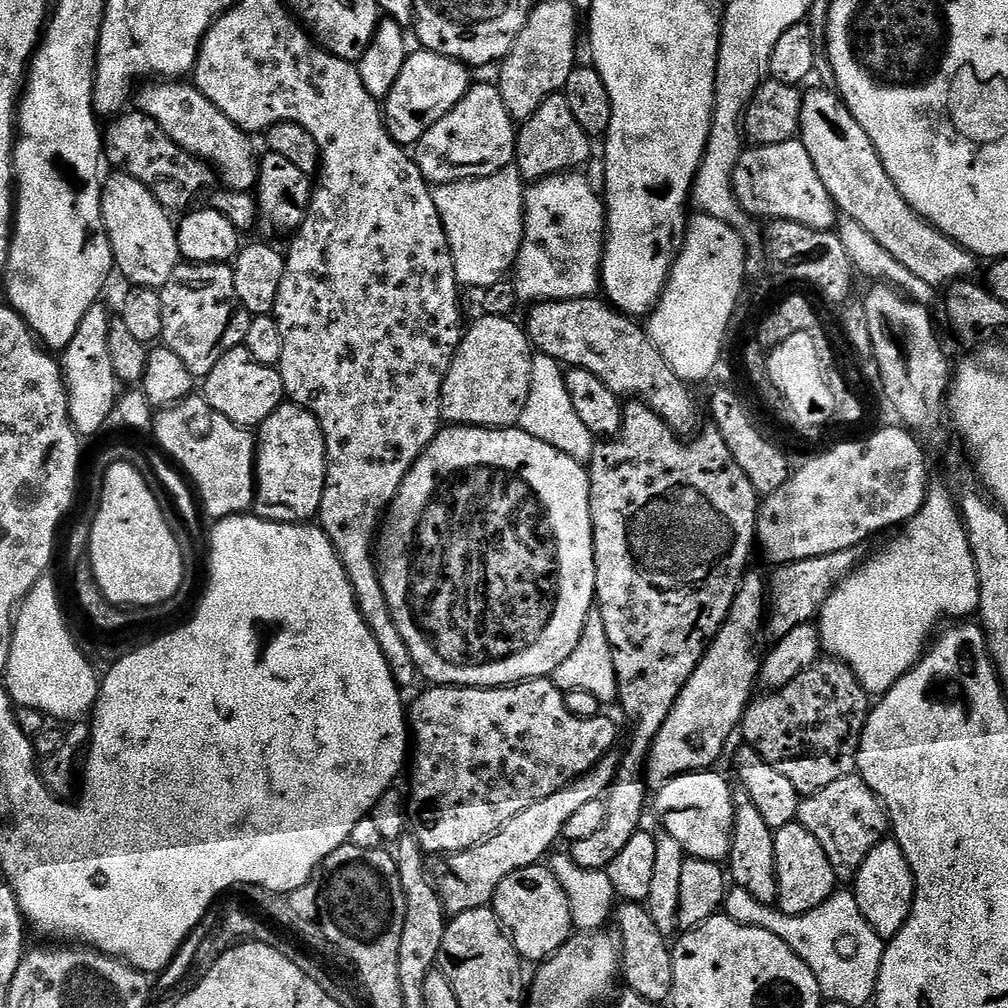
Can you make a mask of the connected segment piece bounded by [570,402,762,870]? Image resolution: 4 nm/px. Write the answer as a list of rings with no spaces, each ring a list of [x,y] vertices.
[[[628,402],[623,405],[623,410],[624,417],[618,434],[611,438],[601,439],[592,451],[591,460],[586,464],[590,482],[590,518],[592,519],[592,537],[596,555],[596,603],[594,608],[598,616],[600,612],[598,620],[610,642],[610,650],[614,658],[618,704],[624,707],[624,712],[628,715],[629,722],[632,723],[632,741],[629,742],[624,757],[622,755],[619,757],[616,778],[608,785],[604,800],[604,825],[590,838],[575,841],[570,849],[572,860],[578,862],[578,866],[601,870],[607,869],[608,864],[615,858],[616,852],[622,850],[622,846],[641,827],[640,819],[644,816],[644,788],[646,789],[646,780],[642,773],[646,768],[648,751],[658,730],[662,728],[662,722],[666,722],[685,682],[700,665],[706,645],[728,617],[728,611],[736,597],[736,590],[740,587],[741,580],[744,579],[750,568],[748,555],[751,554],[752,548],[754,552],[756,515],[760,513],[762,503],[756,487],[750,482],[750,478],[746,478],[742,466],[738,466],[738,462],[734,462],[734,454],[730,454],[730,446],[726,446],[726,438],[722,438],[722,434],[716,427],[708,426],[708,429],[693,444],[687,444],[684,438],[673,432],[671,426],[650,405],[643,402]]]

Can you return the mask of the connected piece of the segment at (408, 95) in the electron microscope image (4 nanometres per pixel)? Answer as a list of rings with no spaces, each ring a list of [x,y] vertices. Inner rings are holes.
[[[423,50],[413,51],[402,66],[390,94],[382,102],[384,125],[388,127],[394,142],[402,146],[415,145],[420,136],[426,134],[429,124],[446,115],[468,93],[468,72],[469,69],[459,60]]]

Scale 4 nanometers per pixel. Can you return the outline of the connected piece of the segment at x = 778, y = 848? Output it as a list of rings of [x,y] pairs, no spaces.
[[[798,822],[775,829],[772,837],[776,859],[776,897],[774,904],[788,916],[801,916],[814,910],[838,888],[836,871],[830,866],[822,846]]]

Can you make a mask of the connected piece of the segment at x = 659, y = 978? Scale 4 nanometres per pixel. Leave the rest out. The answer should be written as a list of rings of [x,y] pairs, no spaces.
[[[620,902],[614,908],[618,951],[620,954],[620,972],[622,980],[629,984],[631,991],[643,998],[663,1005],[672,995],[672,954],[666,937],[654,926],[647,907],[640,902]]]

